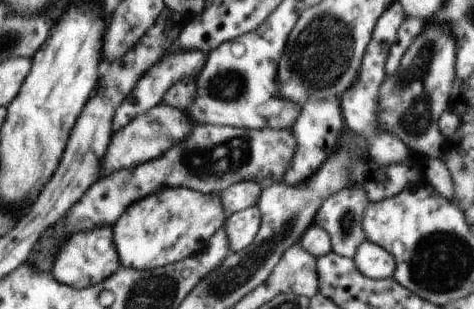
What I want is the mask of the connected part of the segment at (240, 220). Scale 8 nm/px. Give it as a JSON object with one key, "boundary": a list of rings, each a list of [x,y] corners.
{"boundary":[[[256,205],[226,217],[224,226],[229,236],[231,252],[239,252],[253,243],[261,222],[262,214]]]}

